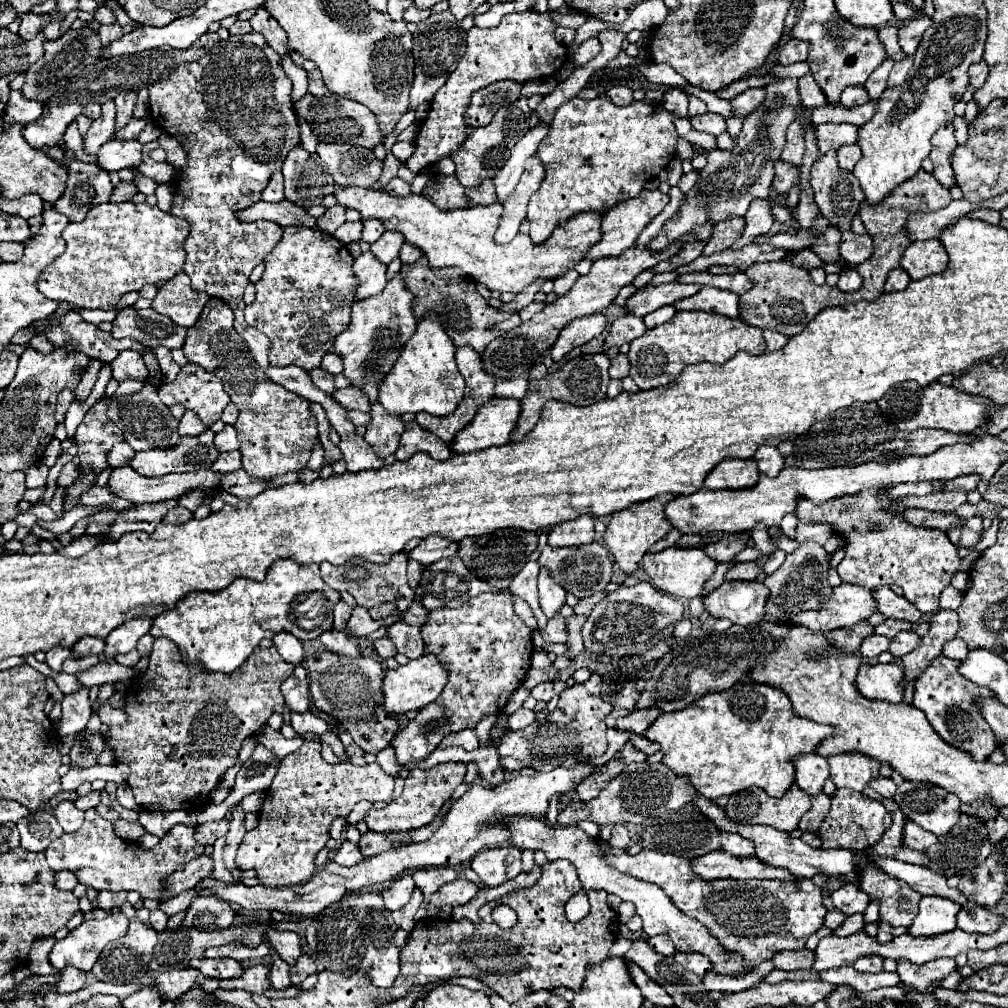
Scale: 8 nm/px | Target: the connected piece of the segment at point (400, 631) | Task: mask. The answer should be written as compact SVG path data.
M396 622L390 626L388 636L392 638L396 650L408 658L420 658L424 654L424 638L420 636L420 626L410 626Z

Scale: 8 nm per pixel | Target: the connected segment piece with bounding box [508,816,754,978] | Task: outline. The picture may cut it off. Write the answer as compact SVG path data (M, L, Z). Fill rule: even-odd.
M532 816L508 818L508 826L512 830L512 838L510 838L512 846L516 846L520 850L524 850L524 848L542 850L548 860L566 858L576 866L578 878L580 878L584 890L590 890L590 888L592 890L604 890L608 894L620 896L626 902L632 902L636 906L636 912L644 920L644 932L648 936L668 934L674 942L676 950L706 954L710 958L716 974L738 978L738 976L744 976L748 972L754 972L754 968L748 968L744 964L744 960L740 960L740 956L736 956L736 952L724 952L724 948L720 948L720 944L716 944L716 938L704 928L704 924L700 924L698 920L692 920L690 916L684 916L684 912L680 912L668 900L668 896L660 888L656 888L656 884L636 880L634 876L628 876L624 872L618 872L618 870L606 866L606 862L600 858L600 852L596 848L596 840L590 838L582 828L578 828L578 826L548 826L548 824L544 824L544 820L538 820Z

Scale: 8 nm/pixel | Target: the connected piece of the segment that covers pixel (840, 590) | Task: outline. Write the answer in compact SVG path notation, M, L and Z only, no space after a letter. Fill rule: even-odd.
M842 582L838 588L834 588L832 598L824 600L818 610L786 616L782 618L782 622L828 632L836 628L850 628L858 622L864 622L874 612L876 612L876 600L872 596L872 590Z

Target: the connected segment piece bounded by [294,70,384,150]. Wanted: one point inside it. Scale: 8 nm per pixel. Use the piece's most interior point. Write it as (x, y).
(333, 119)

